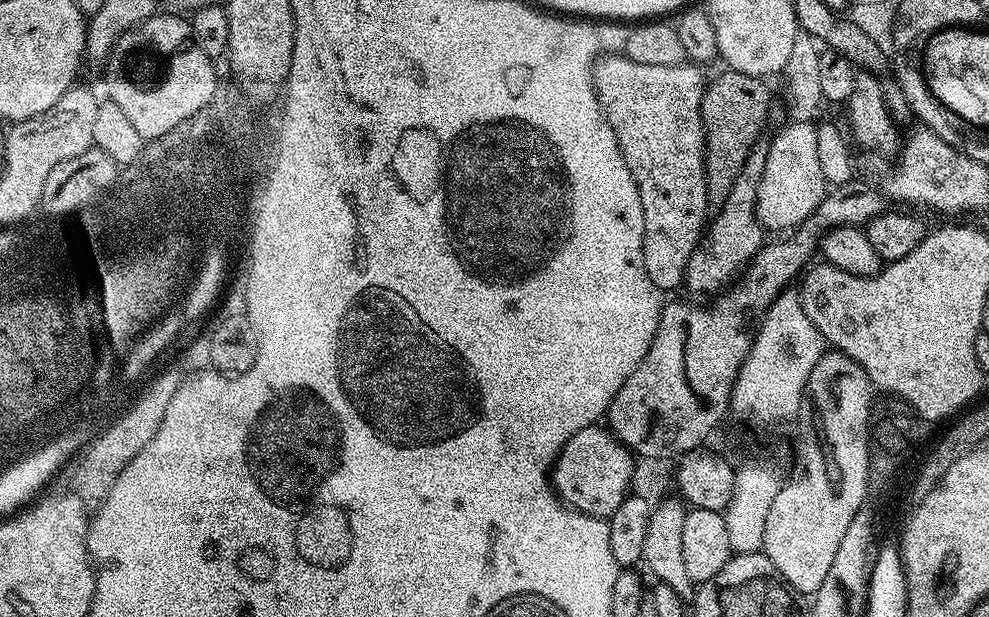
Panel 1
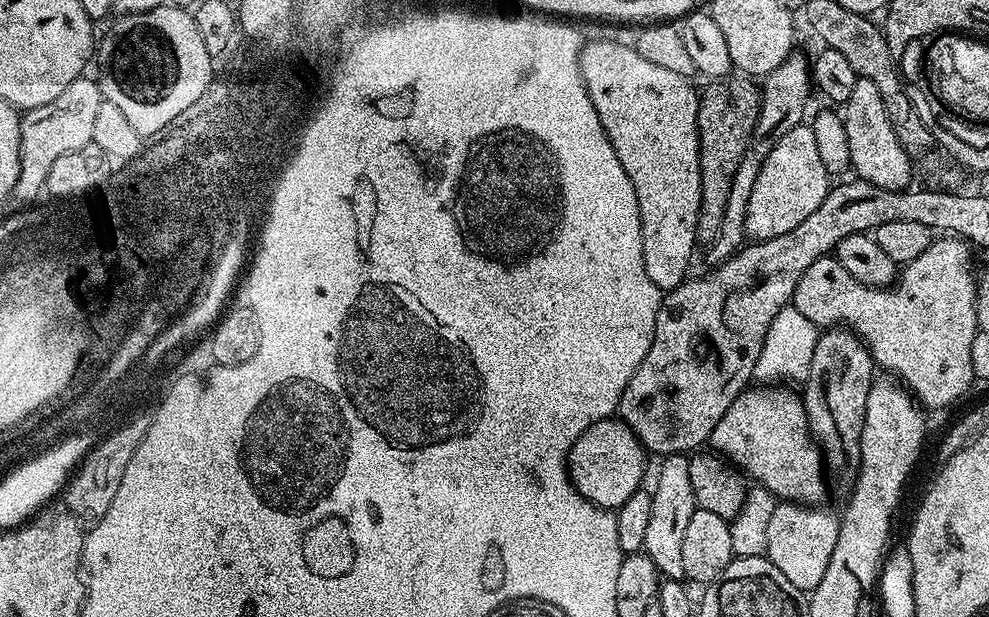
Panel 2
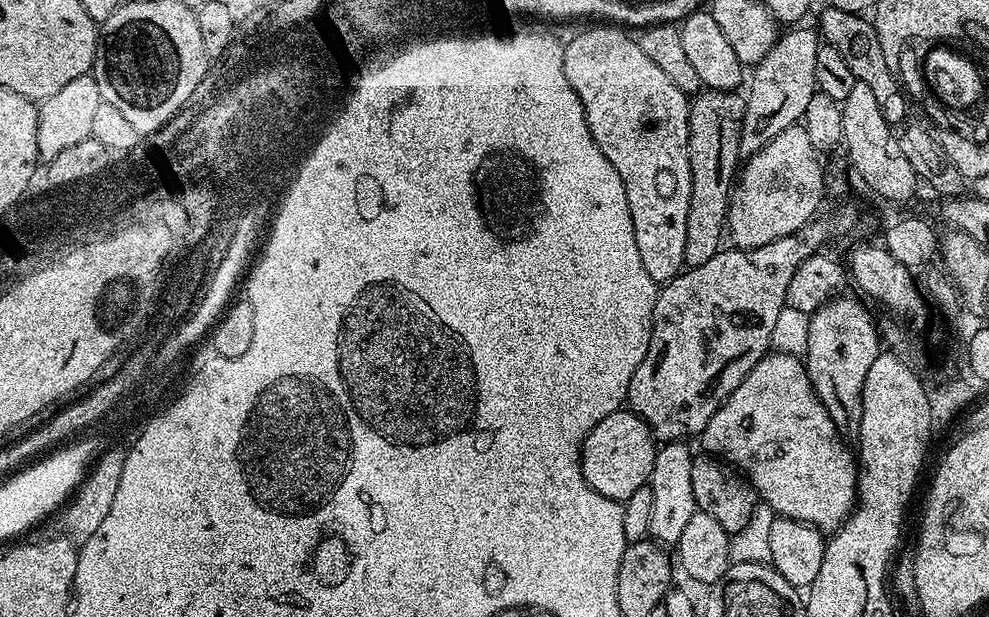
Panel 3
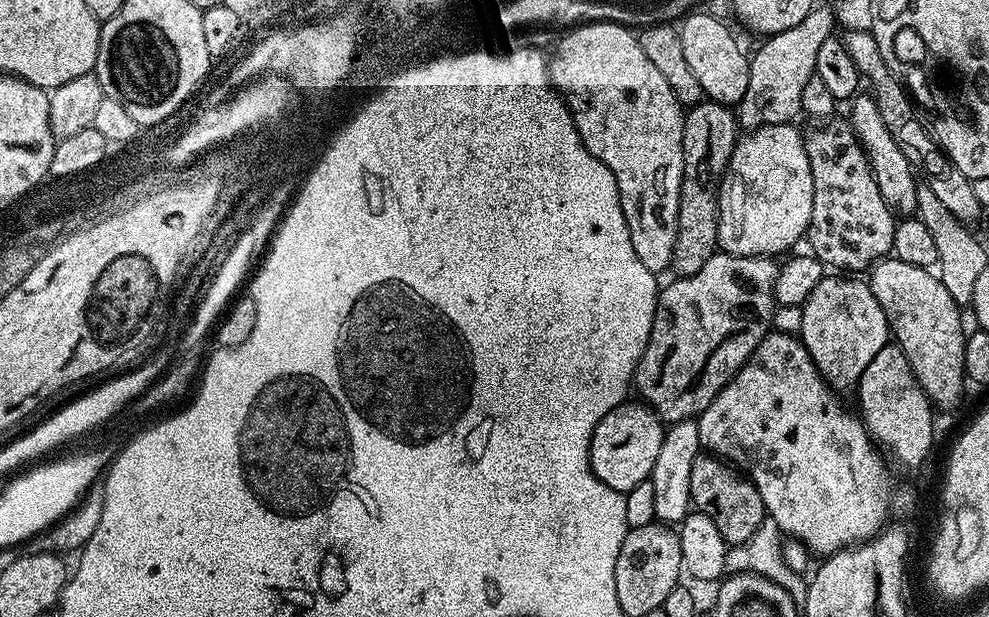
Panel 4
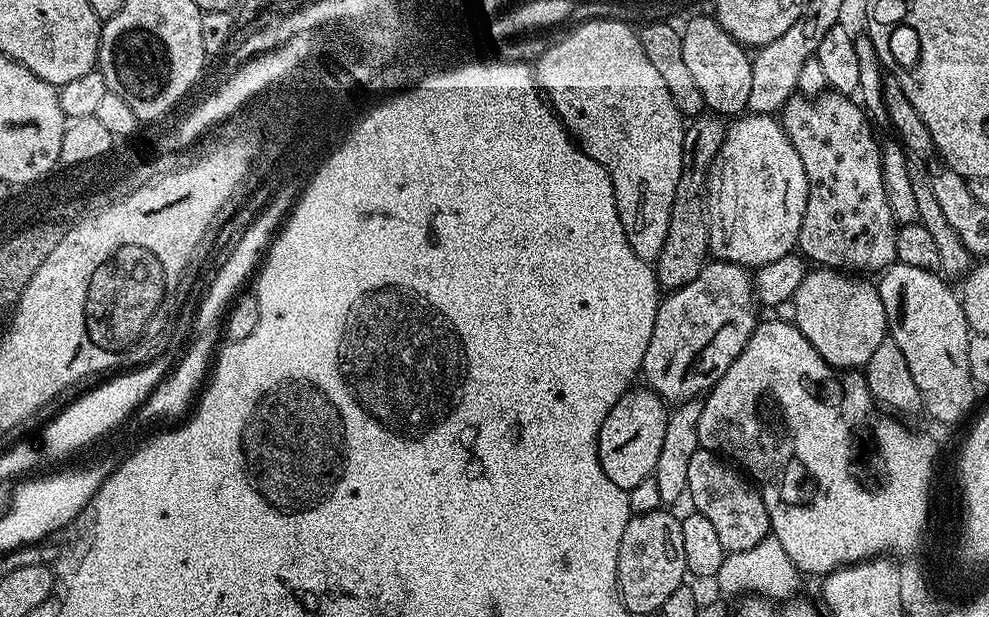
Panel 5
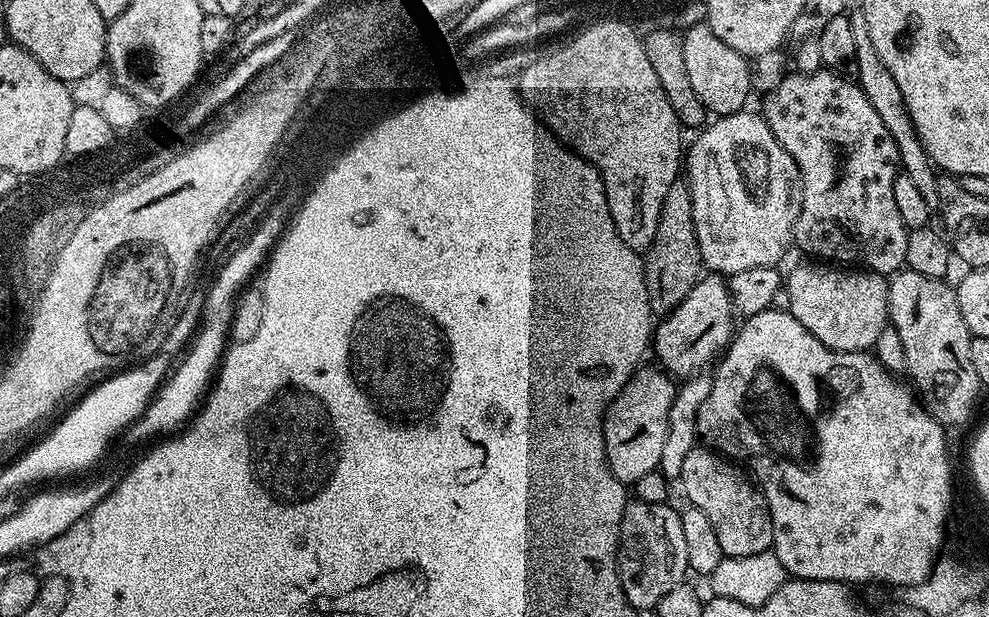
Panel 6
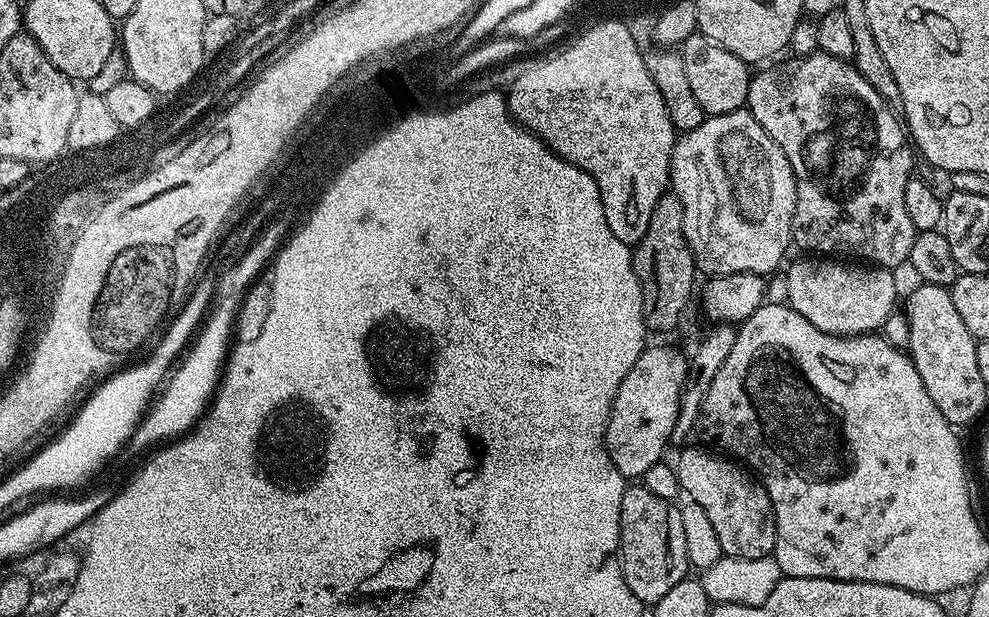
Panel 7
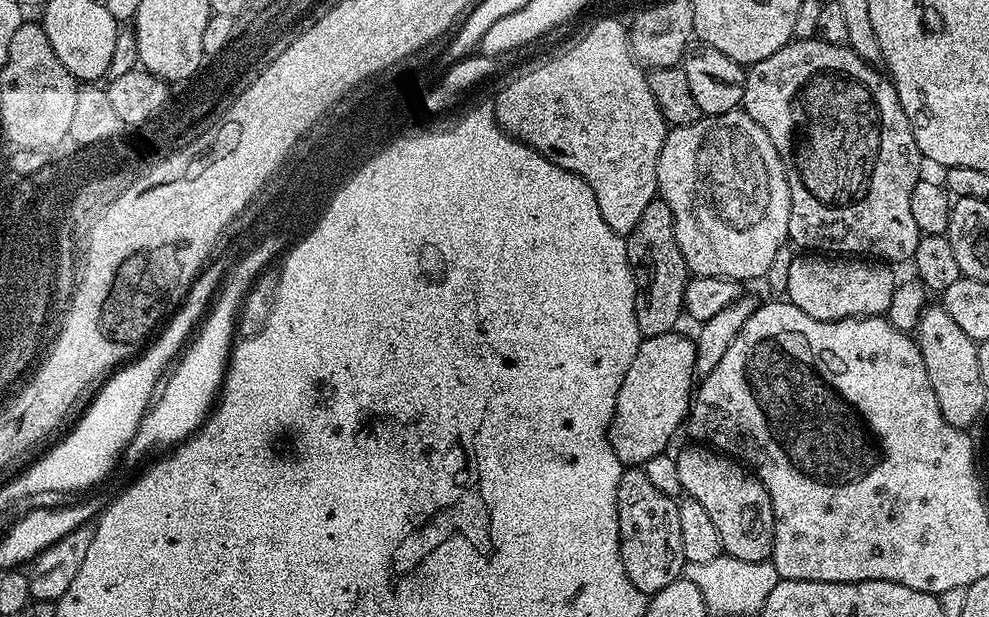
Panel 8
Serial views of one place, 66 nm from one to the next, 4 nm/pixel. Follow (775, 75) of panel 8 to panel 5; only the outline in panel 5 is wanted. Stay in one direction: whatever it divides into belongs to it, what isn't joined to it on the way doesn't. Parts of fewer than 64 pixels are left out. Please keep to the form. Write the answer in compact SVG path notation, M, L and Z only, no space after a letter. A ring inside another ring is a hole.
M825 90L811 98L793 94L782 109L782 123L794 150L798 150L798 158L802 158L802 166L806 166L808 201L800 227L799 251L813 265L825 269L851 270L856 274L879 274L897 263L898 225L894 214L890 214L890 202L886 202L880 157L882 144L876 141L872 133L874 124L868 112L853 97L843 96L841 92Z

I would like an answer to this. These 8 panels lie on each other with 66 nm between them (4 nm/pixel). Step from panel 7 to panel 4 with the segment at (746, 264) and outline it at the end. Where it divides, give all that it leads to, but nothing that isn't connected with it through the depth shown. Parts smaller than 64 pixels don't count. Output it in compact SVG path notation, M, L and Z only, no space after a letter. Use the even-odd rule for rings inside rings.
M789 122L786 124L775 124L774 126L766 126L765 128L753 128L747 134L741 135L736 142L736 149L732 151L732 157L730 158L730 162L728 163L728 171L725 172L723 180L720 181L718 185L718 199L720 202L720 213L718 214L718 238L716 239L716 243L718 245L719 251L729 252L730 254L734 254L735 256L770 256L773 258L779 257L779 252L787 253L789 250L787 248L792 248L796 243L803 241L805 239L806 233L808 231L808 223L810 222L810 210L814 206L814 178L810 174L810 158L806 154L806 146L804 145L804 136L802 132L799 132L796 129L797 125L795 123Z

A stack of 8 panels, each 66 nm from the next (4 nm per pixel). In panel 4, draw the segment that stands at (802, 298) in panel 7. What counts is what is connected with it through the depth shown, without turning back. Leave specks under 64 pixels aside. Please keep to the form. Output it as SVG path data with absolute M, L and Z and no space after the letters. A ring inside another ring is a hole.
M825 276L804 300L801 305L802 326L798 336L806 346L807 352L811 354L820 376L827 381L829 387L843 392L842 390L850 386L855 387L859 383L862 371L870 364L874 355L882 350L882 346L889 343L891 329L867 281L854 276L837 277Z

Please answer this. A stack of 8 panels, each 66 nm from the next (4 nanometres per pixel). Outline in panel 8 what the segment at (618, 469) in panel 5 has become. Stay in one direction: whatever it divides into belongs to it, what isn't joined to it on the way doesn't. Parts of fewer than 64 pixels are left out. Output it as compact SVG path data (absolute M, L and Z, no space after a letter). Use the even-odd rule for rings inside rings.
M673 330L641 339L638 354L622 378L622 390L618 390L616 413L608 428L608 441L614 454L618 454L625 466L643 466L654 454L662 454L669 447L672 435L681 431L692 407L696 374L696 346Z

